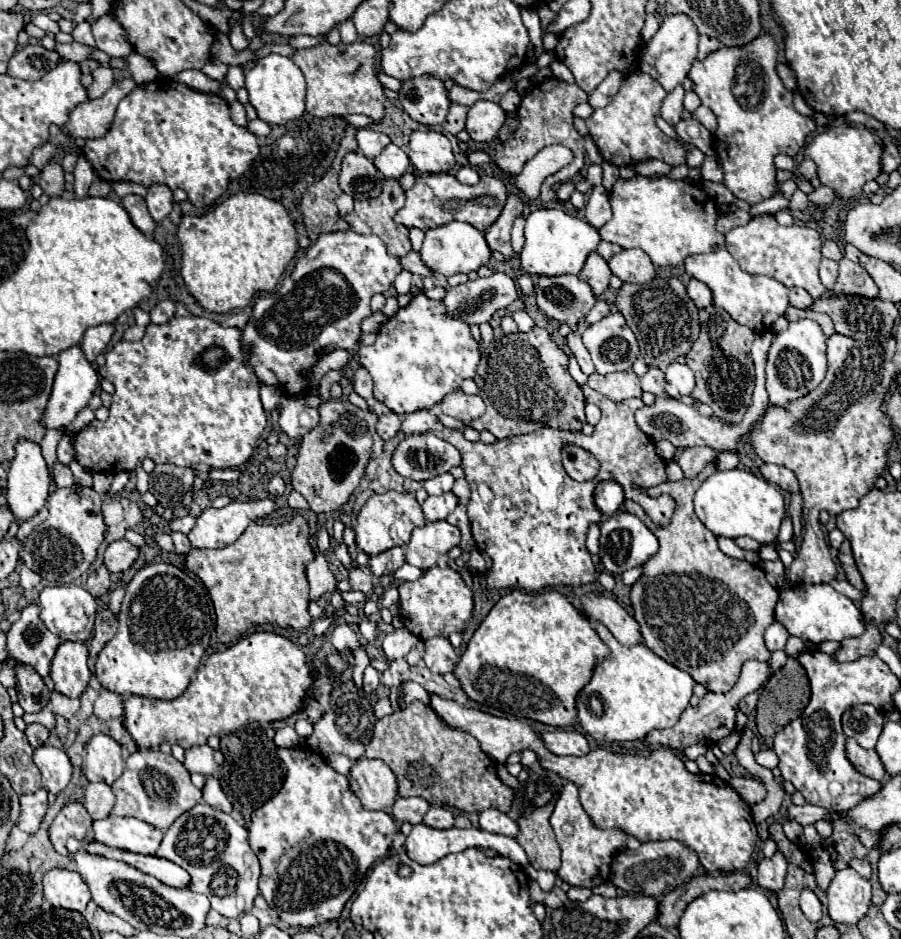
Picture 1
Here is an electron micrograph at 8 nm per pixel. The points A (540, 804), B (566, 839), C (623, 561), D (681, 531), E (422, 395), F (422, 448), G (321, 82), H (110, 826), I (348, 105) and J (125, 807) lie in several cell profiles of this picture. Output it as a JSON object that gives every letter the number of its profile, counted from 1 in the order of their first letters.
{"A":1,"B":2,"C":3,"D":4,"E":5,"F":6,"G":7,"H":8,"I":7,"J":9}

